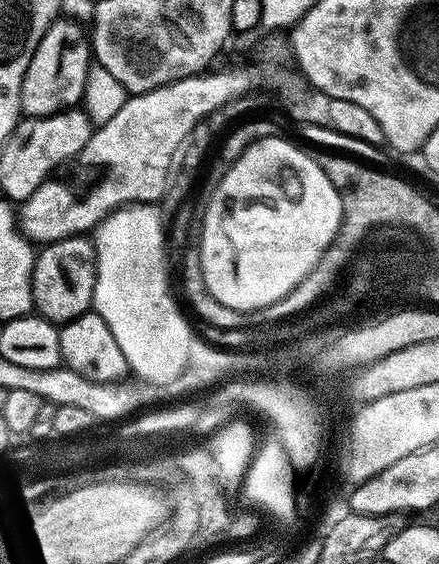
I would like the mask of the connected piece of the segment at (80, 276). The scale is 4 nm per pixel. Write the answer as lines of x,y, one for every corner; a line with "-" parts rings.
78,236
64,238
40,247
37,264
33,269
33,304
36,313
54,324
64,324
79,317
80,314
90,313
93,304
93,293
97,280
97,248
88,237

